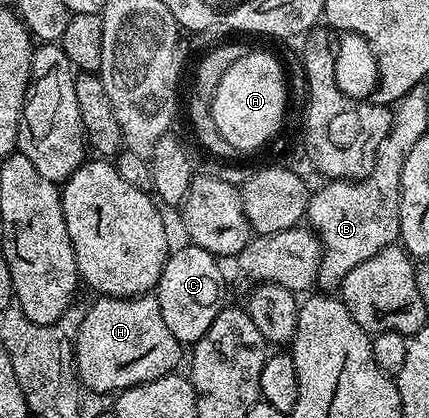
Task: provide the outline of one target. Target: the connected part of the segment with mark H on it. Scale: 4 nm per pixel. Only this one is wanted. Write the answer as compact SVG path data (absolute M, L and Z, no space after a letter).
M153 293L143 294L140 298L98 296L93 300L94 303L86 306L86 315L82 317L74 339L74 365L78 367L79 383L85 389L87 386L98 394L113 395L179 369L178 361L184 358L183 343L178 342L176 336L172 336L168 324L164 324L164 312L160 312L160 304Z

